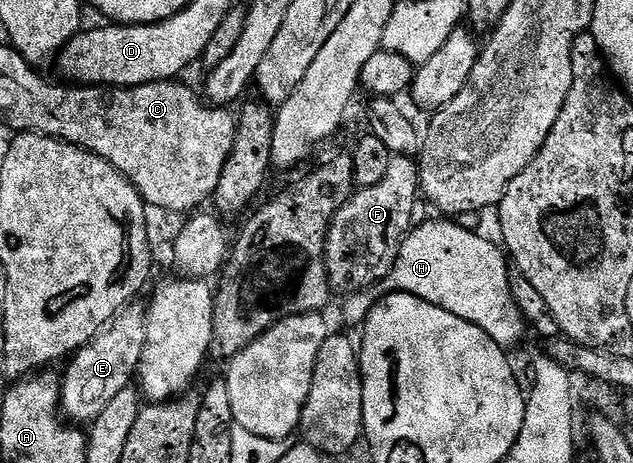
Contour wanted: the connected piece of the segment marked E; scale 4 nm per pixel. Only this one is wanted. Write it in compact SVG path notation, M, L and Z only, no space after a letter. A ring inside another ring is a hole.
M133 302L100 334L71 356L67 364L68 372L63 372L60 385L60 406L69 420L80 425L91 424L98 413L102 413L102 409L106 409L106 405L110 405L110 401L114 401L114 397L122 393L122 389L133 386L140 370L142 349L146 345L147 324L145 304Z

